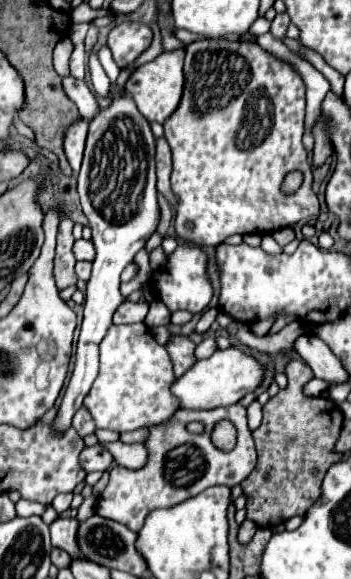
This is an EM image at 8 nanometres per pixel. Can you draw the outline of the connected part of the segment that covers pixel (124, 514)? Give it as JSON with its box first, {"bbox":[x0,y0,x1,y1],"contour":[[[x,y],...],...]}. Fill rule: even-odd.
{"bbox":[97,404,255,532],"contour":[[[231,404],[223,408],[213,408],[213,410],[179,410],[175,416],[167,422],[161,424],[159,428],[149,428],[151,436],[147,440],[149,448],[149,462],[141,470],[127,470],[123,466],[113,466],[111,468],[111,478],[103,494],[99,496],[97,502],[97,514],[115,522],[125,524],[129,530],[139,532],[147,514],[157,510],[157,508],[169,508],[175,506],[187,498],[197,496],[209,486],[235,486],[245,480],[251,470],[255,468],[255,444],[251,438],[251,430],[247,428],[247,410],[241,404]],[[217,420],[231,420],[237,428],[237,446],[231,452],[217,450],[211,444],[211,430],[217,424]],[[189,422],[201,422],[205,430],[201,434],[191,434],[187,432]]]}

